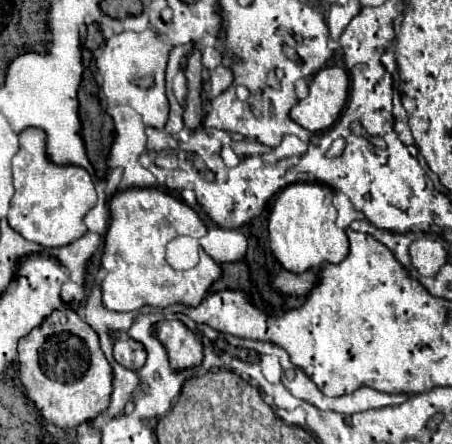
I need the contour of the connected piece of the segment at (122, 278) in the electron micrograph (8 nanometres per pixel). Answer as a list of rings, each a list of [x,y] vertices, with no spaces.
[[[127,189],[117,193],[111,203],[111,225],[105,235],[101,265],[109,271],[101,281],[103,305],[111,311],[137,311],[145,305],[169,307],[175,303],[199,305],[207,289],[221,277],[221,265],[201,253],[201,261],[187,269],[175,271],[165,261],[165,247],[179,235],[201,237],[207,225],[195,209],[159,189]]]

